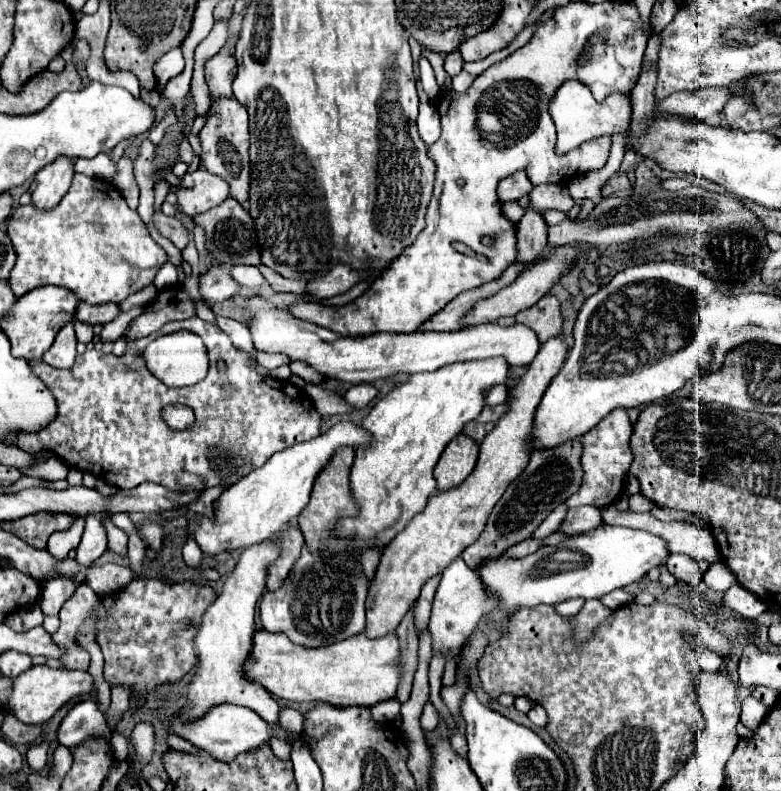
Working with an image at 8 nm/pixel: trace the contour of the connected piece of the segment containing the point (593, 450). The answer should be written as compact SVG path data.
M611 411L607 419L601 419L597 427L587 431L583 435L583 467L587 467L587 475L583 477L583 483L575 495L567 501L569 507L583 505L589 501L597 503L613 503L617 495L623 491L623 481L629 471L629 465L633 461L629 451L629 437L631 437L631 421L623 411Z

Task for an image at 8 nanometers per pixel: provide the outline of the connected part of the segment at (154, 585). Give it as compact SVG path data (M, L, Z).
M135 579L121 593L99 597L87 583L63 604L61 627L53 633L53 641L65 649L63 665L69 669L87 669L87 651L75 645L75 633L91 611L99 611L97 641L103 649L103 675L113 685L133 685L133 695L147 695L161 683L179 681L195 665L195 631L207 611L217 599L213 587L199 583L167 585L159 579Z

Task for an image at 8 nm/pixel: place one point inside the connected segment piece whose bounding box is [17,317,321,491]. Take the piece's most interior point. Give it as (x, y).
(109, 424)

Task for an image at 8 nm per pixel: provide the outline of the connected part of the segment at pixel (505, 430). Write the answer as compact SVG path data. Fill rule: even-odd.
M563 337L549 339L541 345L529 371L517 381L517 385L509 389L511 411L505 413L503 419L499 419L499 423L495 425L495 429L483 439L477 465L471 471L469 479L465 479L459 487L453 487L451 491L439 491L437 495L431 495L425 511L415 515L407 523L407 527L397 533L397 537L385 547L383 559L379 561L375 579L369 585L369 595L365 601L365 635L369 639L395 633L405 613L419 599L421 587L433 575L439 575L455 557L461 555L467 545L471 545L481 535L495 503L501 499L509 483L517 479L517 475L523 471L531 457L527 443L531 439L533 415L551 379L559 373L565 361L565 351L567 347Z

